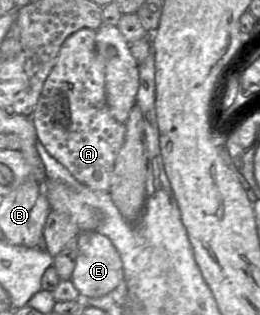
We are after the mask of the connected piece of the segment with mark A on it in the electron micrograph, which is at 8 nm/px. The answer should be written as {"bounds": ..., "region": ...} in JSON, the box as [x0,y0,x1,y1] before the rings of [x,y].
{"bounds":[32,28,126,192],"region":[[[83,28],[64,41],[57,61],[44,83],[32,121],[37,138],[47,152],[67,168],[79,183],[92,190],[109,192],[115,161],[125,141],[126,126],[112,116],[107,104],[105,64],[95,50],[96,32]]]}

